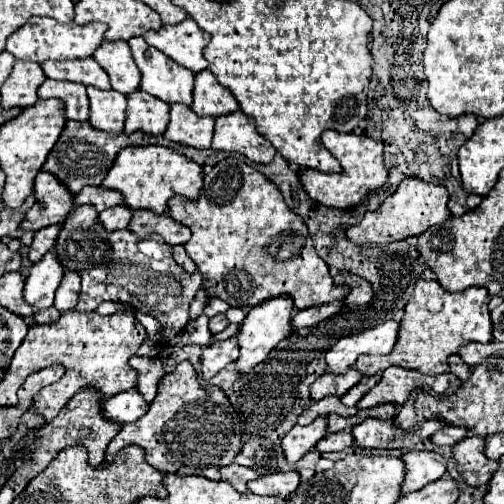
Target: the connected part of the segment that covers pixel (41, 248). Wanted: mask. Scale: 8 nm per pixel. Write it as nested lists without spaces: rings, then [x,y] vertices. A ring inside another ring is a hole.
[[[50,225],[48,229],[40,229],[34,235],[34,241],[32,241],[32,247],[30,247],[30,253],[28,253],[30,263],[40,261],[54,247],[58,233],[60,233],[60,227],[58,225]]]

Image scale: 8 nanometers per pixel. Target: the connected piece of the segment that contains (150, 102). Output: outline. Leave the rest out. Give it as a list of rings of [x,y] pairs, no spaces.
[[[134,91],[128,97],[128,111],[126,111],[126,129],[124,133],[130,135],[134,131],[142,131],[148,135],[162,135],[168,125],[170,105],[150,97],[148,93]]]

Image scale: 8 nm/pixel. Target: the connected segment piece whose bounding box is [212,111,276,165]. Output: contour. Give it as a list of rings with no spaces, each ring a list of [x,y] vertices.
[[[242,111],[232,113],[230,117],[218,117],[212,149],[240,153],[252,163],[260,165],[268,165],[276,155],[276,149],[260,137],[260,133],[254,129],[254,121],[250,121],[250,117],[246,117]]]

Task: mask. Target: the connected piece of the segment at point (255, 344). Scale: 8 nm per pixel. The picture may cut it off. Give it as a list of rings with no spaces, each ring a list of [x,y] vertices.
[[[276,297],[270,301],[264,301],[262,305],[256,305],[250,309],[246,319],[240,323],[236,339],[240,345],[240,357],[234,361],[238,373],[250,373],[254,365],[262,363],[264,357],[278,345],[282,339],[286,339],[290,331],[290,319],[292,319],[292,301],[290,297]]]

